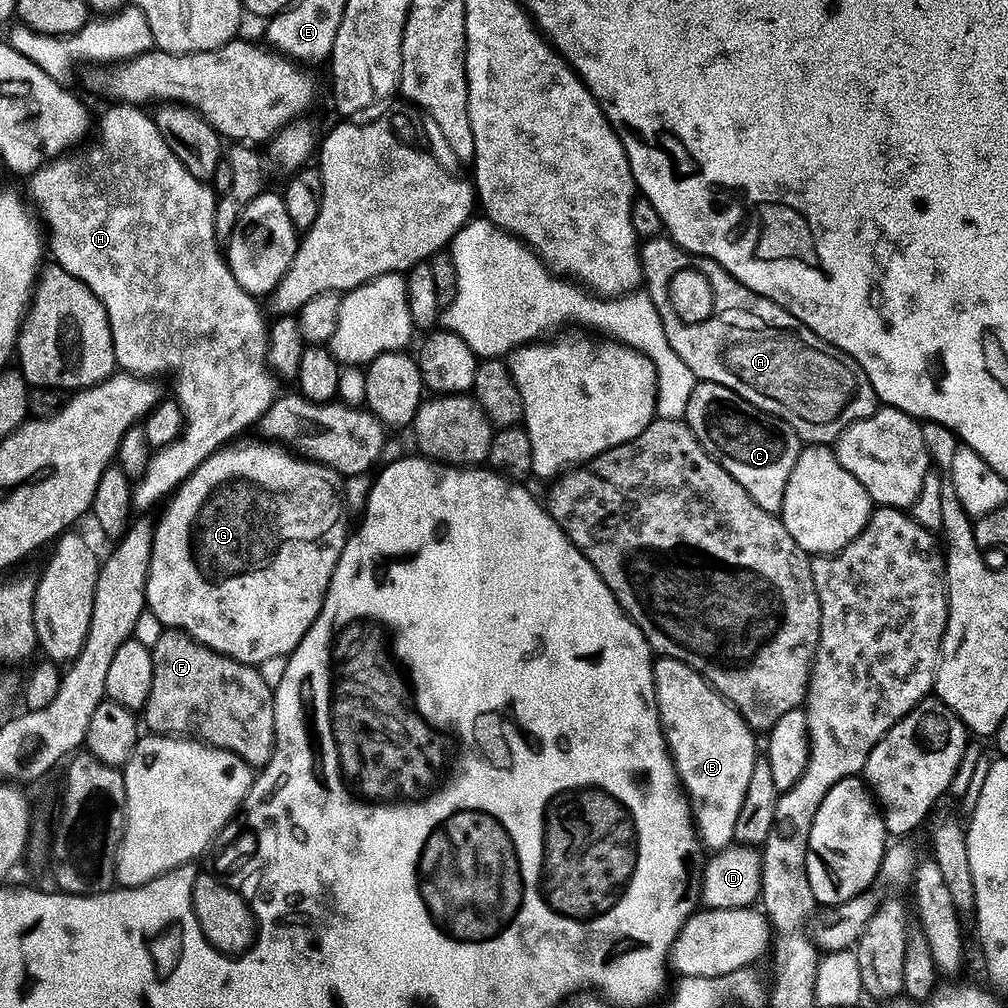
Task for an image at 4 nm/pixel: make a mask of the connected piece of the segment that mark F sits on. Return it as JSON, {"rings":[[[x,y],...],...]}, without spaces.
{"rings":[[[164,628],[158,642],[150,646],[150,651],[152,681],[142,709],[142,724],[148,727],[145,729],[149,733],[183,734],[215,748],[230,750],[253,766],[267,764],[276,745],[276,697],[257,665],[244,664],[224,652],[215,652],[179,628]]]}

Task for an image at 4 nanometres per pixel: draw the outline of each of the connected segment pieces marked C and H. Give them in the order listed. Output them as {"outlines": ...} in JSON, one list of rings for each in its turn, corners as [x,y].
{"outlines":[[[[709,380],[696,383],[683,419],[690,430],[694,430],[698,442],[702,442],[706,454],[710,454],[710,458],[714,458],[714,462],[718,462],[718,466],[722,466],[722,470],[726,470],[726,474],[730,474],[762,510],[779,513],[786,482],[790,482],[790,470],[794,470],[802,447],[799,434],[790,425],[758,410],[734,390]]],[[[119,102],[108,106],[108,109],[100,116],[100,129],[91,137],[92,145],[85,152],[81,150],[69,150],[54,157],[36,169],[27,177],[28,192],[26,196],[34,205],[43,227],[46,229],[46,244],[50,249],[51,259],[60,265],[62,270],[74,274],[88,289],[102,302],[102,306],[108,315],[110,330],[114,338],[114,354],[116,363],[125,372],[131,372],[138,376],[160,378],[163,372],[169,372],[176,379],[176,393],[174,399],[183,408],[184,428],[179,439],[168,444],[167,451],[176,452],[182,443],[188,444],[192,435],[196,432],[196,424],[204,427],[193,442],[192,464],[199,466],[205,458],[217,448],[225,447],[229,442],[235,441],[239,432],[244,432],[248,427],[255,425],[263,416],[265,410],[271,406],[278,395],[278,380],[268,366],[268,330],[269,321],[264,321],[264,312],[259,308],[257,297],[247,292],[234,278],[234,274],[228,268],[227,259],[222,255],[222,248],[218,243],[218,237],[214,230],[214,210],[216,209],[217,193],[211,192],[209,185],[198,178],[194,178],[189,170],[178,160],[174,150],[167,145],[166,139],[159,133],[153,117],[146,114],[143,107],[135,104],[122,104]]]]}

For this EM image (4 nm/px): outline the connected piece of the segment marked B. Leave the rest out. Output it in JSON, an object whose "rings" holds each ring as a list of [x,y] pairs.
{"rings":[[[660,656],[652,665],[656,701],[660,710],[660,724],[664,727],[664,740],[672,761],[680,775],[681,785],[686,789],[689,807],[692,809],[694,823],[699,836],[709,850],[727,848],[734,840],[734,822],[738,810],[742,810],[742,798],[746,798],[746,785],[750,783],[750,770],[754,770],[758,753],[753,729],[740,717],[740,713],[719,696],[695,668],[677,660],[675,656]]]}

